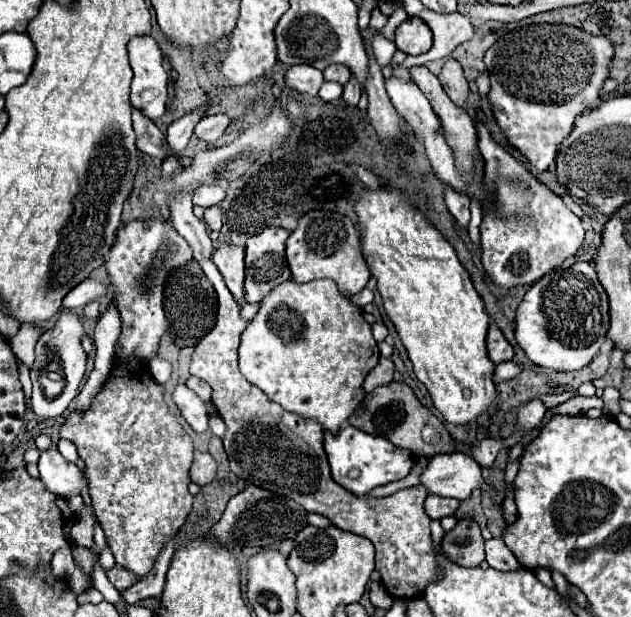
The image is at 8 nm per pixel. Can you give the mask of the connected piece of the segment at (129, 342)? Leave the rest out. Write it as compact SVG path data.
M151 218L147 222L135 220L119 228L117 242L109 252L109 260L105 262L123 322L115 354L117 358L141 358L149 362L157 356L159 338L167 328L163 312L163 284L171 268L183 266L189 260L193 260L189 244L177 234L177 230L169 222Z

